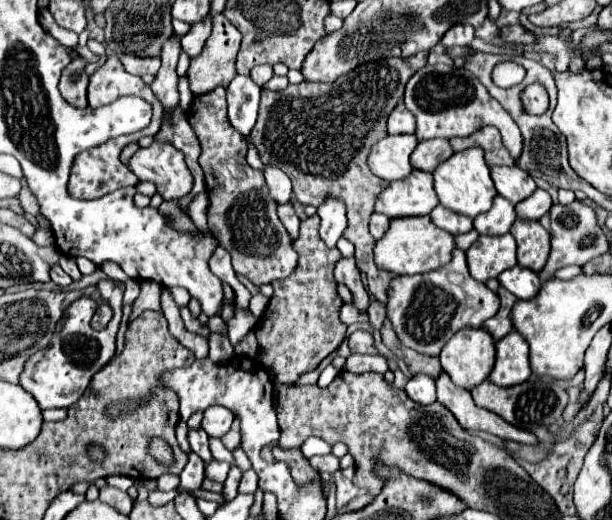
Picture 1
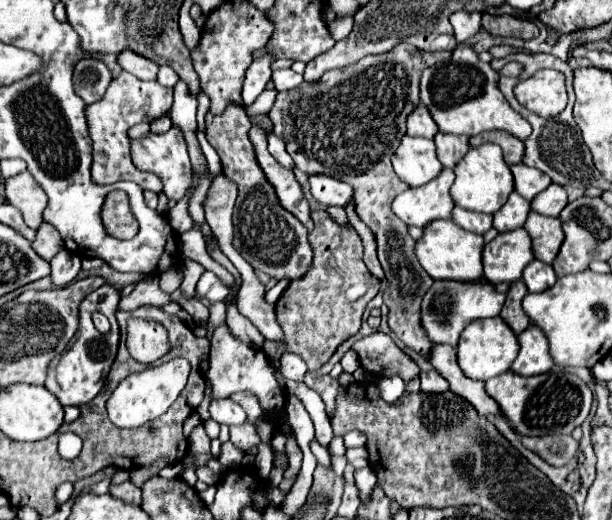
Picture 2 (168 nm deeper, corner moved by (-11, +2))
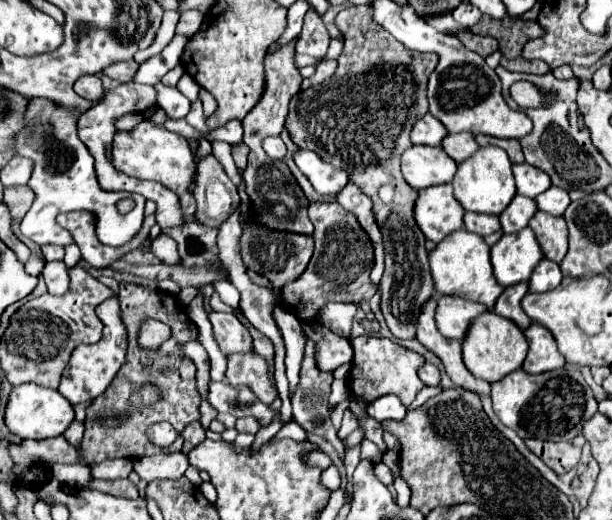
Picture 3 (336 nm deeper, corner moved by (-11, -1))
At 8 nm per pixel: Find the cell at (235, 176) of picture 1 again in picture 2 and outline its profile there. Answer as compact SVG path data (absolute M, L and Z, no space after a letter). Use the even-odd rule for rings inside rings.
M230 102L220 116L208 112L206 116L206 138L222 160L222 170L228 180L238 186L238 198L234 204L234 248L242 258L260 272L276 280L294 280L308 272L312 264L312 248L308 244L308 230L300 220L280 206L280 200L274 192L274 186L268 184L264 176L254 146L248 138L250 124L244 112L244 106Z

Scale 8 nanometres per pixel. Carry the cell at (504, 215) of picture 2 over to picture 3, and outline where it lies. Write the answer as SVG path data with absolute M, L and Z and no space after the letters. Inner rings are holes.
M516 195L512 199L512 203L500 215L502 231L504 233L518 233L518 231L522 231L536 211L538 211L538 207L536 207L534 199L528 199L524 195Z

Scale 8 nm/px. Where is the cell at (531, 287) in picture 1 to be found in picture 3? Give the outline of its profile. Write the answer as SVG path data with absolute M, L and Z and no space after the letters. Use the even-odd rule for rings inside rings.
M544 257L530 275L530 291L546 293L546 291L556 289L560 285L560 281L562 281L562 273L560 273L558 263Z

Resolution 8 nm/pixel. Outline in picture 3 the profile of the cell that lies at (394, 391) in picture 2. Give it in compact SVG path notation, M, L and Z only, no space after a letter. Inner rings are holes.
M384 395L384 399L376 399L368 405L368 415L374 417L376 421L402 421L406 415L406 407L400 403L396 395Z

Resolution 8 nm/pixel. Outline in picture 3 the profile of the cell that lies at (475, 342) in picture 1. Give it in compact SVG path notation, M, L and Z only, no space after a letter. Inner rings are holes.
M486 311L480 317L476 317L464 337L464 363L468 371L490 383L500 381L508 373L520 369L522 361L526 359L526 353L528 353L528 341L524 337L524 331L516 327L516 323L512 323L510 319L500 317L492 311Z

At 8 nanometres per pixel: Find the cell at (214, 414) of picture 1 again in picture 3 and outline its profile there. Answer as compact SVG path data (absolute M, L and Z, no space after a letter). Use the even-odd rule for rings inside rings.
M210 381L208 383L208 403L218 413L230 413L234 417L256 417L262 425L268 425L274 417L272 409L258 401L250 387L232 387L228 383Z

